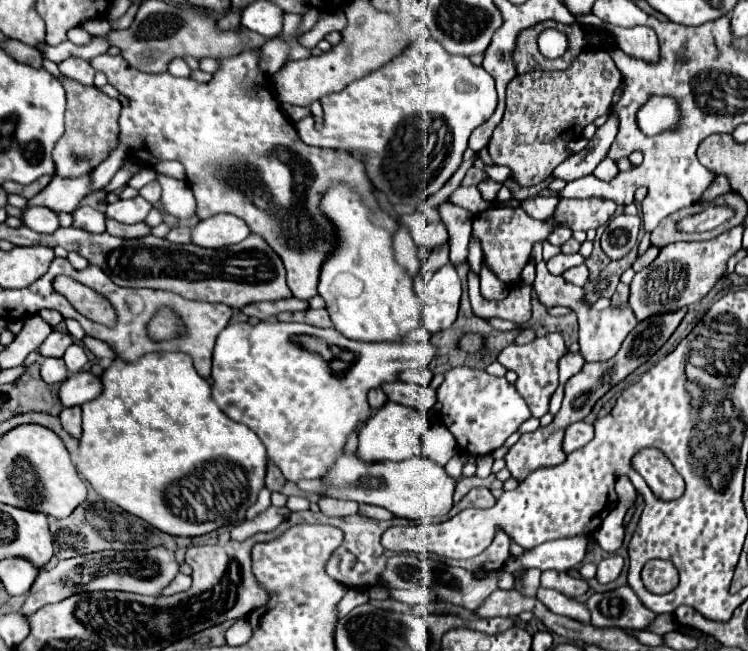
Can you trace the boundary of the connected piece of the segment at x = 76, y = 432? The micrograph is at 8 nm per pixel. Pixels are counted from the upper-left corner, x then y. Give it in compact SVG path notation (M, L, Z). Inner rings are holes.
M65 408L59 414L59 420L61 420L63 430L69 432L69 436L73 436L73 438L81 436L81 408L71 408L71 410Z

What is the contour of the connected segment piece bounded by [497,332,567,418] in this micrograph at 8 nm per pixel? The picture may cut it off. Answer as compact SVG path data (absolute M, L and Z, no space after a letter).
M555 332L543 337L537 337L527 345L509 344L507 348L501 350L497 362L505 366L507 370L513 370L517 374L515 388L531 408L531 414L535 418L541 418L549 412L549 400L559 384L559 358L567 354L567 346L561 334Z

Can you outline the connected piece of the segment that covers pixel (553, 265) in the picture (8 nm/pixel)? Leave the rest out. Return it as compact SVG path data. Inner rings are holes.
M559 254L559 256L553 256L553 260L547 262L547 270L555 276L561 276L565 270L579 266L581 262L583 262L581 254Z

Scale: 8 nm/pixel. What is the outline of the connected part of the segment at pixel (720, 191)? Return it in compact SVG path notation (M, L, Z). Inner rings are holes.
M719 174L719 176L715 176L715 180L711 182L711 186L703 192L703 196L701 196L697 202L713 202L717 196L723 196L723 194L727 194L727 192L731 192L729 180L727 180L727 176Z

